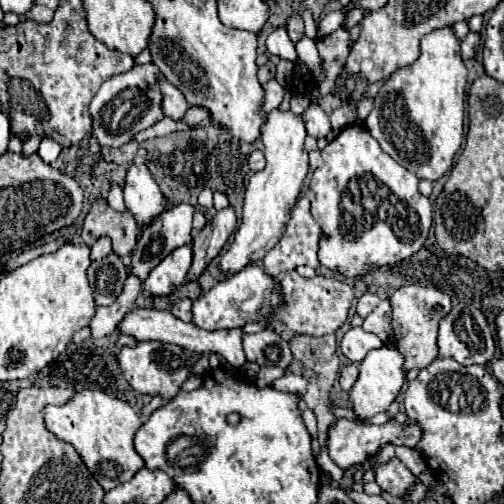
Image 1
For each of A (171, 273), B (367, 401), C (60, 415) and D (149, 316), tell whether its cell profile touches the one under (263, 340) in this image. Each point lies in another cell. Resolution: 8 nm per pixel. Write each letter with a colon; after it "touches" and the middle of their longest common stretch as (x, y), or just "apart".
A: apart
B: apart
C: apart
D: touches (243, 348)

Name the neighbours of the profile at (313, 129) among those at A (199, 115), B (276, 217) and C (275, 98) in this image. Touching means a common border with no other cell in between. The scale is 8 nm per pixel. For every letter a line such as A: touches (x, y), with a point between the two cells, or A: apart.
A: apart
B: touches (304, 125)
C: apart

